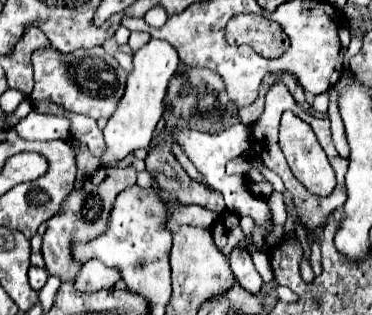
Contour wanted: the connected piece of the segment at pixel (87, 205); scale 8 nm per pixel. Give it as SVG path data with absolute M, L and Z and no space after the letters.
M98 167L90 175L90 179L84 181L84 185L80 189L72 189L72 193L68 193L68 197L60 205L60 211L52 219L46 221L48 227L42 237L42 257L46 261L46 269L50 275L58 275L64 281L76 277L80 263L76 263L70 257L70 245L74 241L90 241L90 239L102 235L106 229L108 215L110 215L116 195L134 183L136 183L136 169L134 167L126 167L126 169Z

